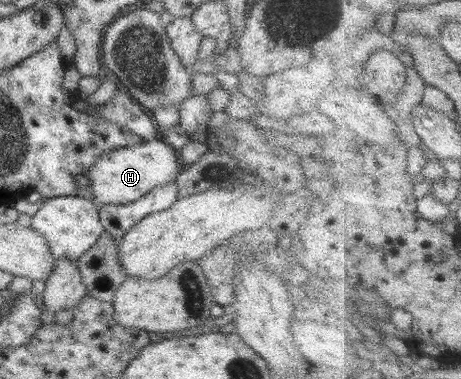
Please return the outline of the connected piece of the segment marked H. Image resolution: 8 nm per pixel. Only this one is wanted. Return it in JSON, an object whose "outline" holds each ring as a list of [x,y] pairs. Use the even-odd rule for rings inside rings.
{"outline":[[[155,138],[103,153],[85,175],[91,181],[89,189],[99,205],[122,205],[135,202],[156,186],[175,181],[182,169],[179,153],[171,145]]]}

